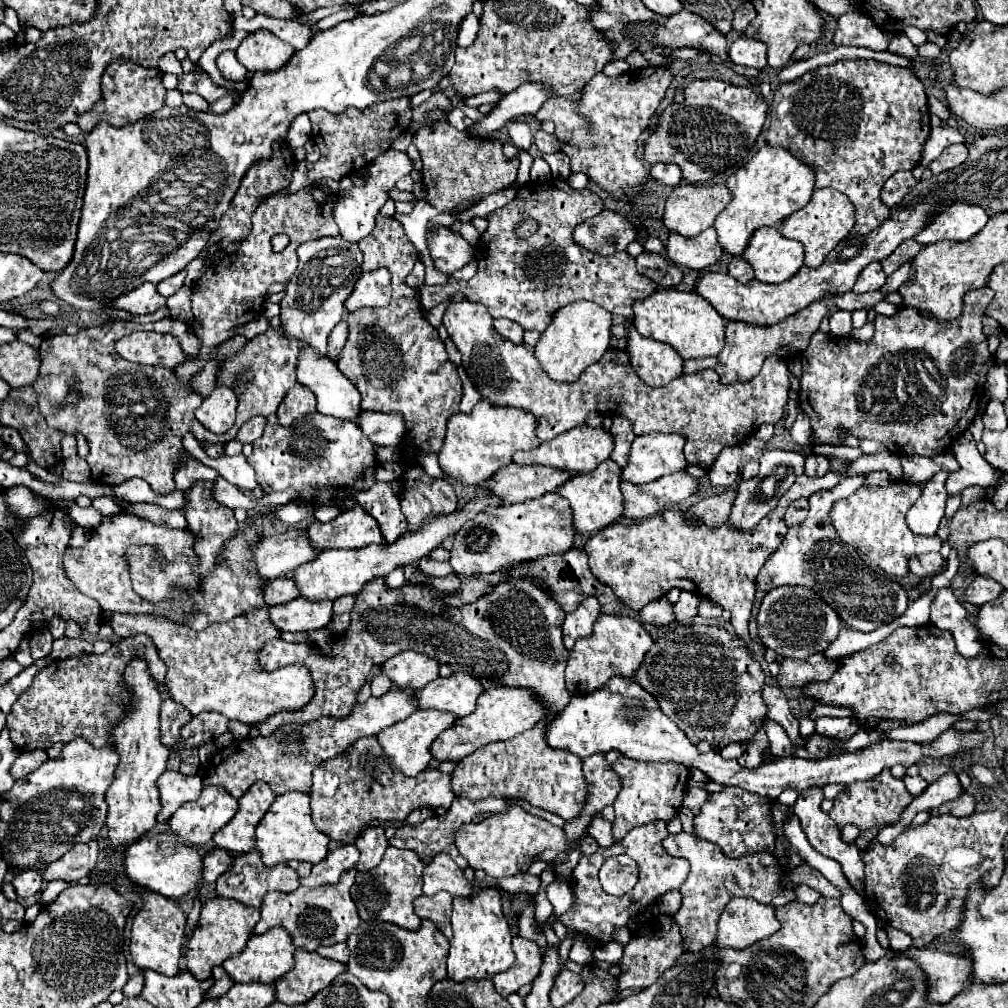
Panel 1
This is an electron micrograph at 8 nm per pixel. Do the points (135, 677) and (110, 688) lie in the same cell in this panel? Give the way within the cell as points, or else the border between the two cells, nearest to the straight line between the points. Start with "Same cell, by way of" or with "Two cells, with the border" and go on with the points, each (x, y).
Two cells, with the border (123, 685), (125, 670), (129, 662), (133, 658), (144, 658), (148, 664), (148, 673), (151, 673), (151, 676), (155, 678), (159, 692)

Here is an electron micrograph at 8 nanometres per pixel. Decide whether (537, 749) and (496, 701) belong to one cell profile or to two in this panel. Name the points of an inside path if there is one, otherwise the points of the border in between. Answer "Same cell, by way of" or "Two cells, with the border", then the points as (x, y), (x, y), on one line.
Two cells, with the border (457, 762), (471, 755), (474, 751), (484, 748), (486, 745), (513, 739), (524, 731), (533, 729), (540, 721), (545, 720), (550, 715)

